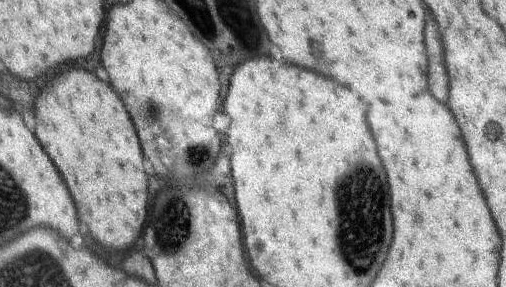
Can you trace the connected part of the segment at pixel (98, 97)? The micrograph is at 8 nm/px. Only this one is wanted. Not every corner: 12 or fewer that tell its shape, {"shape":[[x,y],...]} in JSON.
{"shape":[[70,67],[38,99],[92,237],[130,249],[148,177],[116,91]]}

